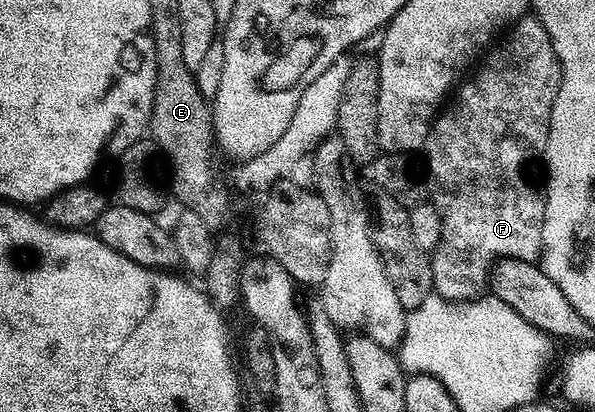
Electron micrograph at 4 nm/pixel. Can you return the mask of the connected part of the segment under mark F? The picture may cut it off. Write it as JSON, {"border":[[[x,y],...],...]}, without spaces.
{"border":[[[520,20],[487,53],[480,66],[476,77],[464,85],[461,83],[460,93],[458,88],[447,107],[433,120],[422,149],[430,200],[442,214],[442,238],[430,256],[432,287],[435,295],[449,302],[472,302],[483,297],[489,291],[490,277],[499,261],[536,262],[541,259],[544,250],[542,226],[546,202],[541,185],[539,188],[532,181],[532,167],[535,164],[537,167],[546,150],[550,114],[554,110],[554,98],[558,98],[562,78],[550,34],[546,34],[540,20]]]}

